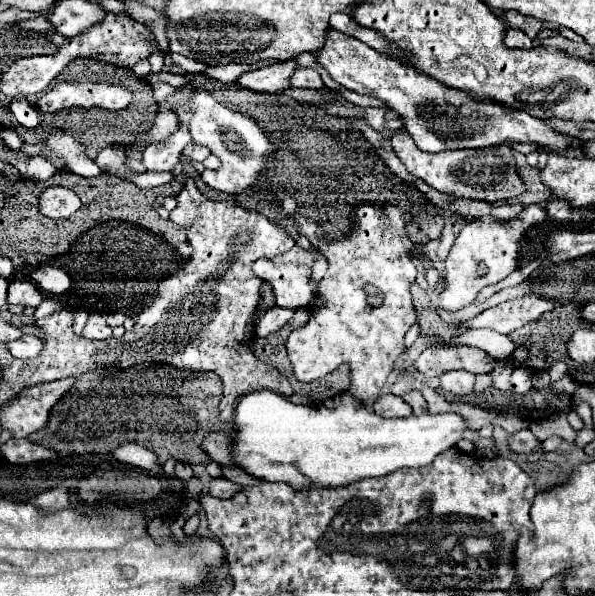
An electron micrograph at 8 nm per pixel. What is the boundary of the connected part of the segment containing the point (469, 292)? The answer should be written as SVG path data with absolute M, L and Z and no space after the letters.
M539 203L527 205L517 217L513 219L497 219L493 215L479 217L477 221L465 225L455 239L449 257L447 257L447 279L445 279L445 291L441 295L441 309L445 311L457 311L469 301L477 297L477 293L493 285L501 279L505 279L511 271L517 269L517 261L521 257L523 249L523 237L531 227L539 227L545 221L547 213Z

